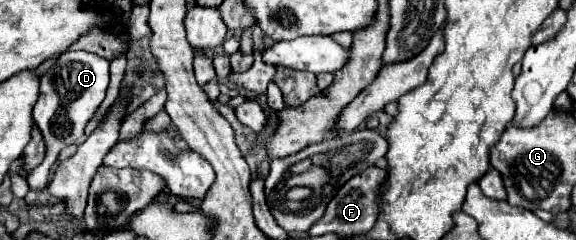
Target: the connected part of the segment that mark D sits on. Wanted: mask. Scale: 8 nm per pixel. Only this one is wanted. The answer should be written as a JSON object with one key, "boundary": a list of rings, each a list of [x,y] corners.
{"boundary":[[[67,51],[57,59],[57,63],[47,73],[43,73],[41,95],[33,107],[33,121],[45,139],[47,157],[39,167],[35,167],[27,175],[29,189],[43,191],[47,187],[49,169],[57,161],[59,151],[83,137],[87,121],[95,115],[97,107],[105,99],[107,85],[109,85],[109,61],[97,53],[87,51]]]}

